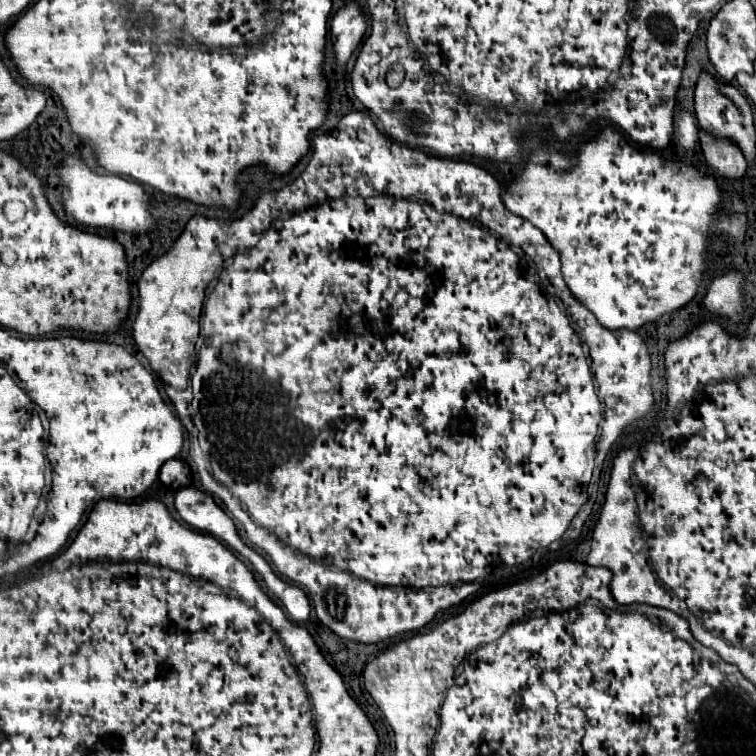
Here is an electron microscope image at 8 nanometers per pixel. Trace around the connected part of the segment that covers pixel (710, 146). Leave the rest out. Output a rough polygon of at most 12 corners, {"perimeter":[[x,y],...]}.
{"perimeter":[[698,130],[706,164],[740,178],[748,164],[728,138]]}

